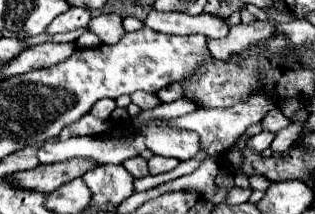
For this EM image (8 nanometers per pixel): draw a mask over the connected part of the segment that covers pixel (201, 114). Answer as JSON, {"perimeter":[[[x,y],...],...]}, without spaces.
{"perimeter":[[[252,98],[250,102],[240,102],[238,106],[232,106],[230,110],[206,110],[206,108],[196,108],[196,112],[166,120],[166,126],[170,128],[180,128],[180,130],[194,130],[202,138],[202,150],[208,152],[210,156],[222,154],[230,150],[230,146],[244,134],[244,130],[256,122],[260,122],[270,110],[274,108],[274,102],[266,102],[266,98]]]}

